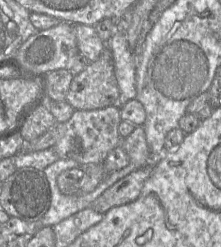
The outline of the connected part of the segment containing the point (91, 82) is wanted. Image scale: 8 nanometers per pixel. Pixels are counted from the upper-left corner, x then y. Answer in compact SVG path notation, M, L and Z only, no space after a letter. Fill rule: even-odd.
M105 44L101 56L73 76L66 101L75 110L95 110L114 106L118 97L113 55Z

